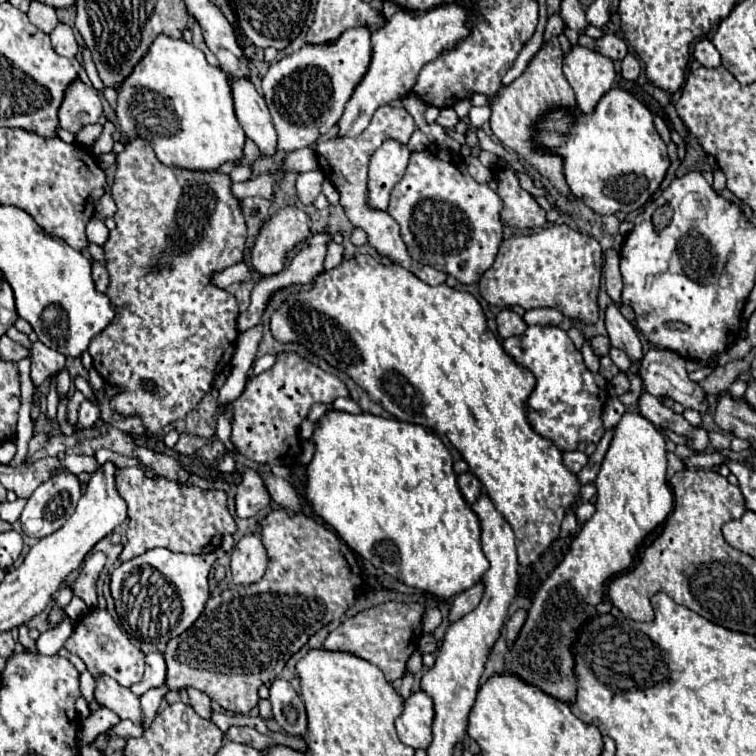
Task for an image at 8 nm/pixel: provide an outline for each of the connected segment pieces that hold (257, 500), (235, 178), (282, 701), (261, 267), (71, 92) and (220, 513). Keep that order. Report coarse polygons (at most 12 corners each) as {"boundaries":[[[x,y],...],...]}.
{"boundaries":[[[242,468],[236,512],[250,518],[270,504],[256,470]],[[238,164],[230,174],[232,182],[252,176],[254,164]],[[288,680],[270,686],[274,720],[288,734],[306,732],[304,702]],[[282,208],[260,230],[252,268],[272,276],[288,252],[304,244],[312,222],[300,208]],[[80,78],[66,88],[58,122],[76,134],[102,116],[98,90]],[[120,470],[132,560],[214,552],[234,534],[226,492]]]}

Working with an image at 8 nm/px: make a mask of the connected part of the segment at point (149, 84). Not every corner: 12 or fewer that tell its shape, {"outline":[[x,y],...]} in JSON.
{"outline":[[158,34],[116,124],[162,164],[210,172],[246,134],[228,76]]}

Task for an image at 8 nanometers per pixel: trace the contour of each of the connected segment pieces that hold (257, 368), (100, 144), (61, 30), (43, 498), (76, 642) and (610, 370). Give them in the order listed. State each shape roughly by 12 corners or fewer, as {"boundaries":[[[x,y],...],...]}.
{"boundaries":[[[264,354],[254,362],[250,376],[270,369],[276,362],[274,354]],[[107,121],[93,145],[96,156],[111,152],[113,122]],[[68,24],[50,32],[52,48],[66,58],[74,58],[80,46]],[[56,470],[20,516],[30,538],[50,536],[74,514],[80,480]],[[106,610],[78,618],[64,646],[92,676],[142,680],[144,654]],[[600,356],[599,373],[611,380],[620,371],[609,356]]]}

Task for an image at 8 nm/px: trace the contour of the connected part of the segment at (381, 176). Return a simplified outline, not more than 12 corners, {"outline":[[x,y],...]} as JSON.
{"outline":[[388,138],[370,158],[368,204],[386,210],[410,158]]}

